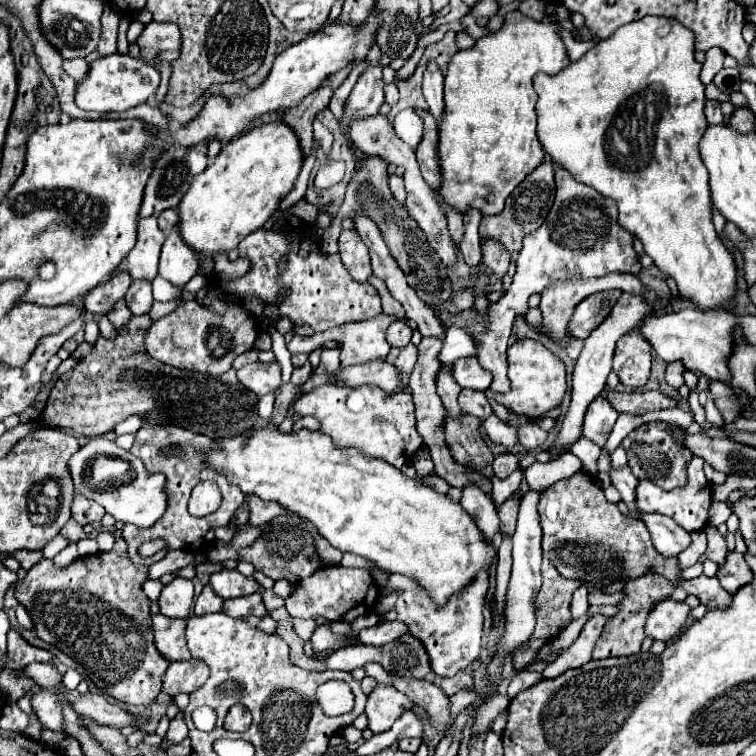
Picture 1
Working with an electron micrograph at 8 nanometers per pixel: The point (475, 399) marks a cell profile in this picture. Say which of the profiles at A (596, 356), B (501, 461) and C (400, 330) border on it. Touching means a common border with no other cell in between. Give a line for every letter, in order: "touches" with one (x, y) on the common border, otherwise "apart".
A: apart
B: apart
C: apart

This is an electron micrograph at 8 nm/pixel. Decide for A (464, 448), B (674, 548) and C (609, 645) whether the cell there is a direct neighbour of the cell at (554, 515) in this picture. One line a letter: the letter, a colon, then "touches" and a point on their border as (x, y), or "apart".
A: apart
B: touches (652, 542)
C: touches (654, 573)

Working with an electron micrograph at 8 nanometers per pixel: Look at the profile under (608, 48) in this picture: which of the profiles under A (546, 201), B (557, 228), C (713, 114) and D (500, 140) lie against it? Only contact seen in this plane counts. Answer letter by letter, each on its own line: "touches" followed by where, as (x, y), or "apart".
A: touches (551, 161)
B: touches (601, 194)
C: touches (704, 112)
D: touches (536, 103)

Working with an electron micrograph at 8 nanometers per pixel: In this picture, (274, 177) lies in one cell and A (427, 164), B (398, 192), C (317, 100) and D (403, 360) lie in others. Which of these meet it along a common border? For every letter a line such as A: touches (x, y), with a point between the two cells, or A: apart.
A: apart
B: apart
C: touches (297, 138)
D: apart

